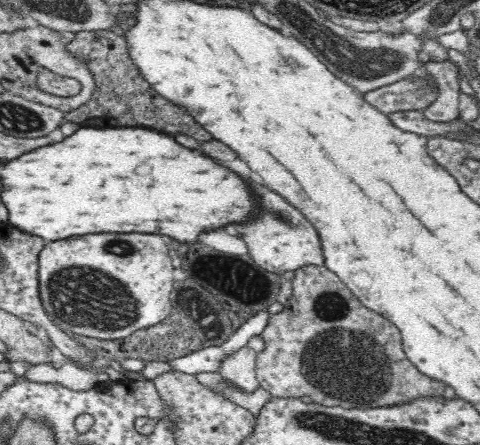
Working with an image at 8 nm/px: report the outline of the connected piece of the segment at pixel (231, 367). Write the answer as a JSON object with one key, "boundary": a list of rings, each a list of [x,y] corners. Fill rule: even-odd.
{"boundary":[[[242,346],[238,352],[228,356],[218,372],[228,381],[246,390],[253,391],[259,388],[256,364],[257,353],[249,347]]]}

